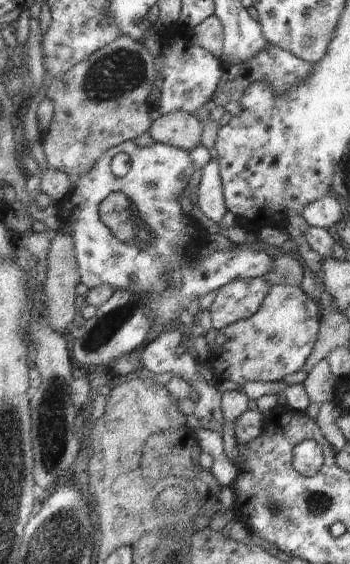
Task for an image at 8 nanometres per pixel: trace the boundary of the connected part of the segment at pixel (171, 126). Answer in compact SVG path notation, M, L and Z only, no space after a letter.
M177 110L152 121L149 135L158 143L190 152L197 147L203 133L203 123L195 114Z

